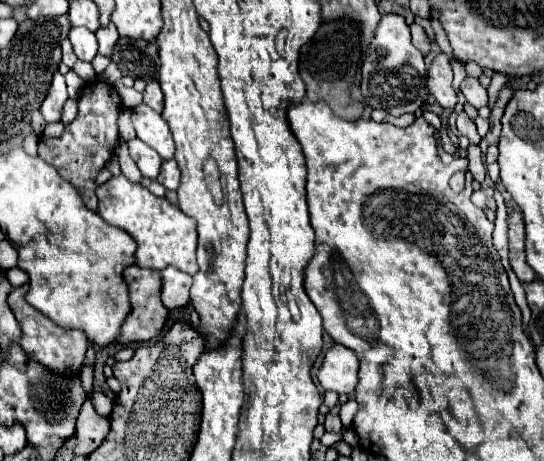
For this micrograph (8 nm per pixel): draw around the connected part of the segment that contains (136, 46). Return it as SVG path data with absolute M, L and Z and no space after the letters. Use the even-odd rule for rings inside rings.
M119 38L111 58L119 66L123 76L131 76L133 80L143 78L145 82L157 80L159 72L157 42Z

